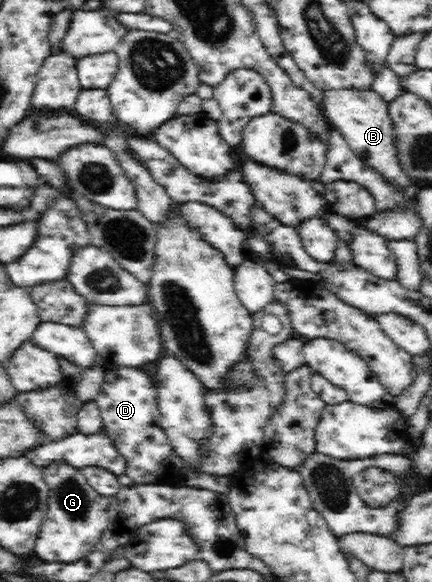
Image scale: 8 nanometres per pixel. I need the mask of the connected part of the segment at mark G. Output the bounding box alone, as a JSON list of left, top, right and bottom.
[35,460,109,563]

